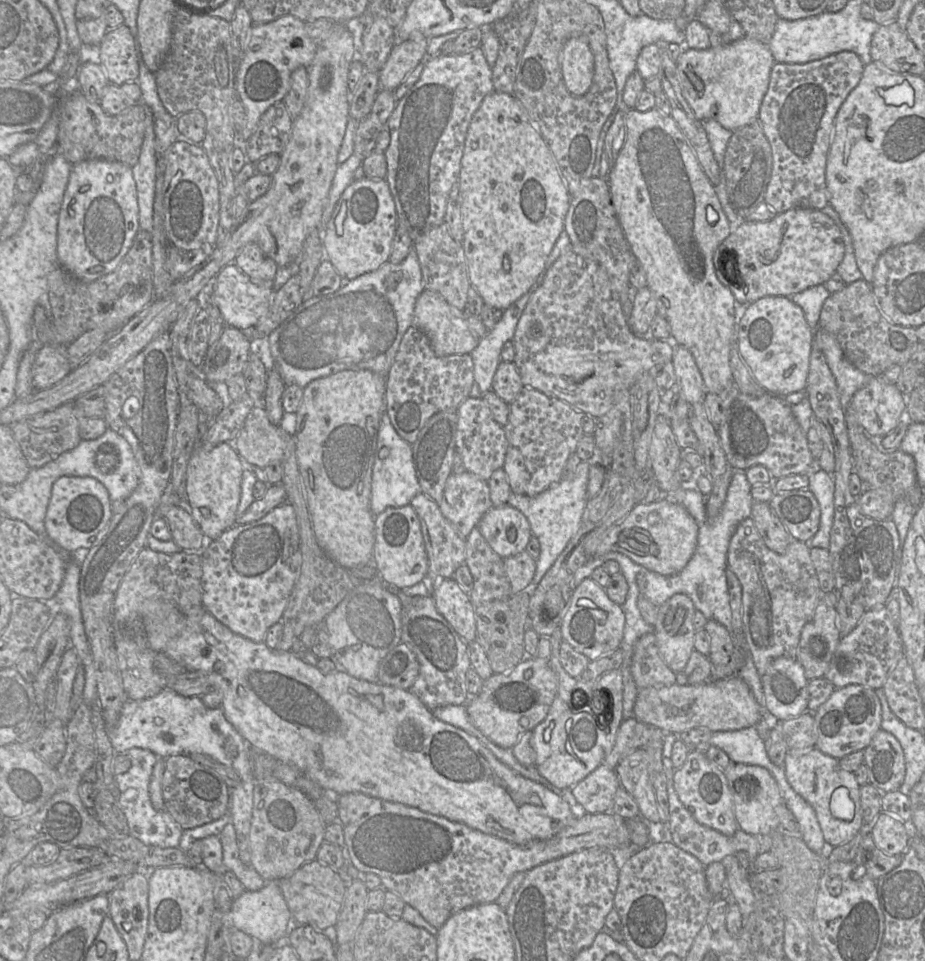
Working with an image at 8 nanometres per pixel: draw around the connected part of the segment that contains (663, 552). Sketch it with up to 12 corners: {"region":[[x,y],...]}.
{"region":[[661,497],[637,503],[595,556],[620,552],[664,576],[682,571],[699,527]]}

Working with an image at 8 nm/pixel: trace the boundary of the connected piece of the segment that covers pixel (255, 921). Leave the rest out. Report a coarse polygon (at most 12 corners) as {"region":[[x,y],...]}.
{"region":[[278,881],[233,899],[236,930],[286,942],[293,919]]}

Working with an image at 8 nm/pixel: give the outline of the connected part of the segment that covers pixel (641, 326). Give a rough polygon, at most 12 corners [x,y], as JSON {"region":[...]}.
{"region":[[646,286],[633,291],[628,324],[648,336],[657,303]]}

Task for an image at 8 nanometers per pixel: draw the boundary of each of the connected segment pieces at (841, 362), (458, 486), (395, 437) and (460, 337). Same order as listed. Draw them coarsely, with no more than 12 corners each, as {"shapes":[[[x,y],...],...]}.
{"shapes":[[[820,327],[814,338],[835,377],[845,408],[874,376],[854,367]],[[450,474],[439,504],[464,539],[492,506],[488,482]],[[381,416],[370,508],[376,517],[421,492],[412,444]],[[424,289],[413,326],[440,357],[470,354],[480,340],[462,313]]]}

